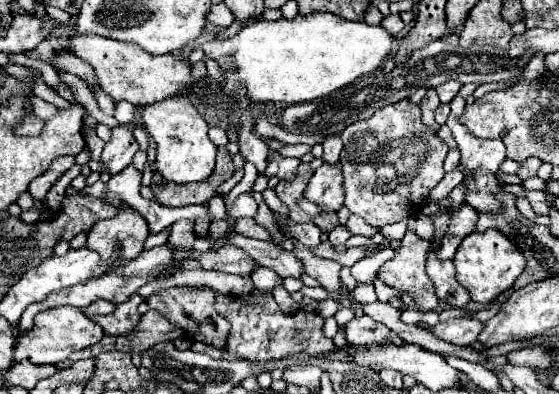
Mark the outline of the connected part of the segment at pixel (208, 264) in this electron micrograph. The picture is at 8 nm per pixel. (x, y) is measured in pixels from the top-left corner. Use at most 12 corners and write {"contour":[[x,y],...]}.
{"contour":[[239,247],[193,255],[203,269],[251,277],[255,263]]}

